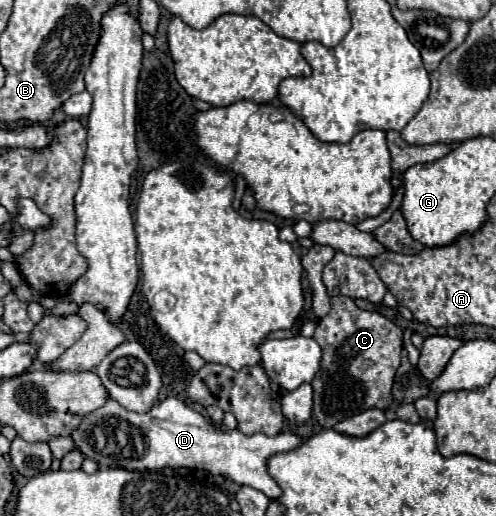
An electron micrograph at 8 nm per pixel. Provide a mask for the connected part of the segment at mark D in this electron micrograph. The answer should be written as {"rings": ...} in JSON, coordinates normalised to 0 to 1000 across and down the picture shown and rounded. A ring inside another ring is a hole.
{"rings":[[[216,767],[212,783],[200,795],[171,802],[163,810],[159,826],[139,841],[139,849],[147,853],[151,868],[159,876],[167,876],[167,884],[192,891],[200,899],[200,907],[252,907],[252,911],[321,911],[321,907],[369,907],[369,903],[373,907],[401,907],[401,911],[425,915],[429,922],[442,922],[442,919],[458,922],[486,942],[506,942],[506,946],[530,953],[542,969],[558,969],[571,953],[567,953],[563,938],[554,934],[554,926],[542,919],[538,891],[554,880],[599,872],[619,853],[619,849],[611,849],[603,841],[587,841],[587,837],[567,837],[567,841],[542,849],[542,845],[522,841],[522,837],[510,845],[498,845],[478,829],[474,833],[450,833],[446,826],[429,822],[409,802],[401,802],[397,795],[377,787],[369,775],[349,771],[349,767],[341,767],[333,775],[317,775],[308,783],[308,791],[300,798],[288,798],[288,802],[252,795],[236,775]]]}

